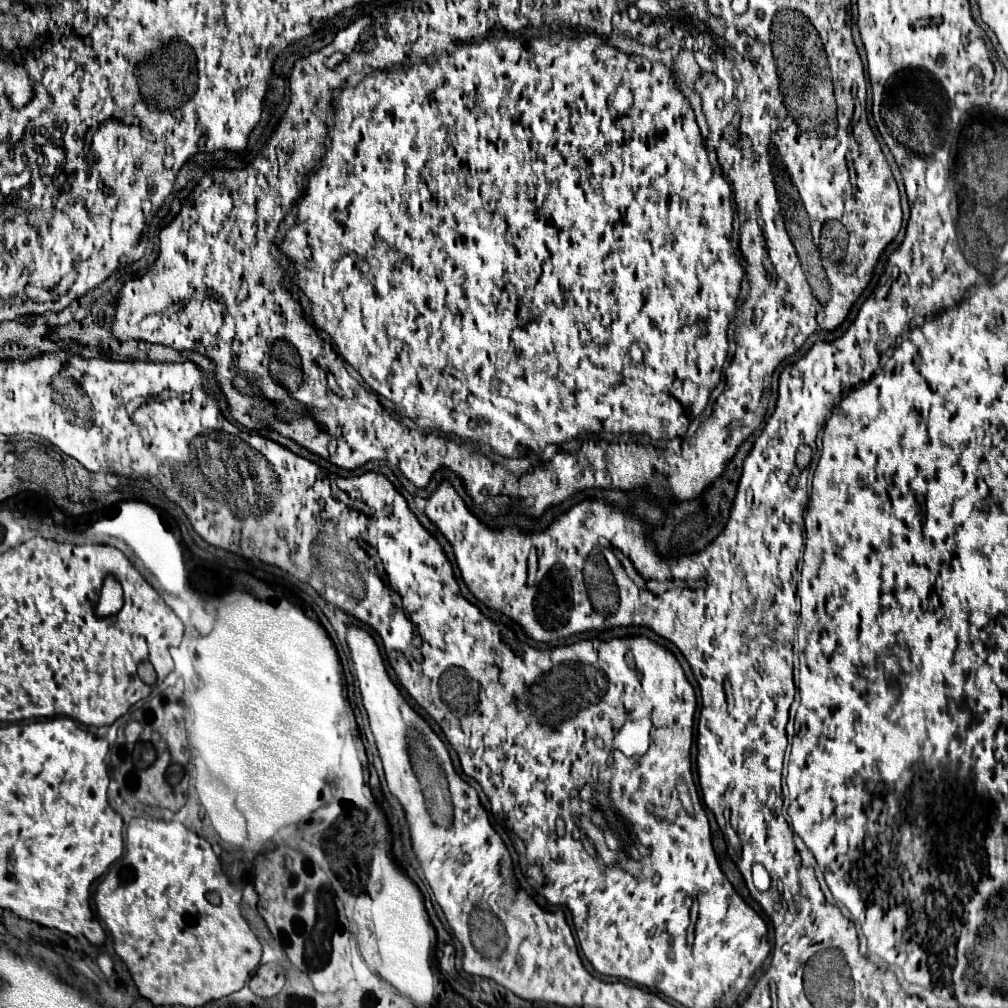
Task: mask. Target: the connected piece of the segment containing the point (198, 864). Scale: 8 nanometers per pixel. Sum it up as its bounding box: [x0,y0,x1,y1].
[94,817,262,1007]

